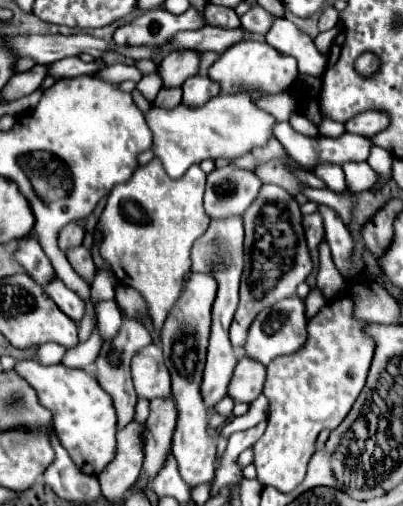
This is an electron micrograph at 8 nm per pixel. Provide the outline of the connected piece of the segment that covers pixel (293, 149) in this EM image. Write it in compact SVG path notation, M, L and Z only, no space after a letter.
M289 121L279 123L275 127L275 137L281 141L281 145L287 149L289 157L303 169L315 169L319 165L331 163L331 165L345 165L349 161L365 161L369 157L369 149L371 149L371 139L367 137L359 137L359 135L341 135L341 137L325 137L325 135L317 135L317 137L309 137L303 133L297 133Z

